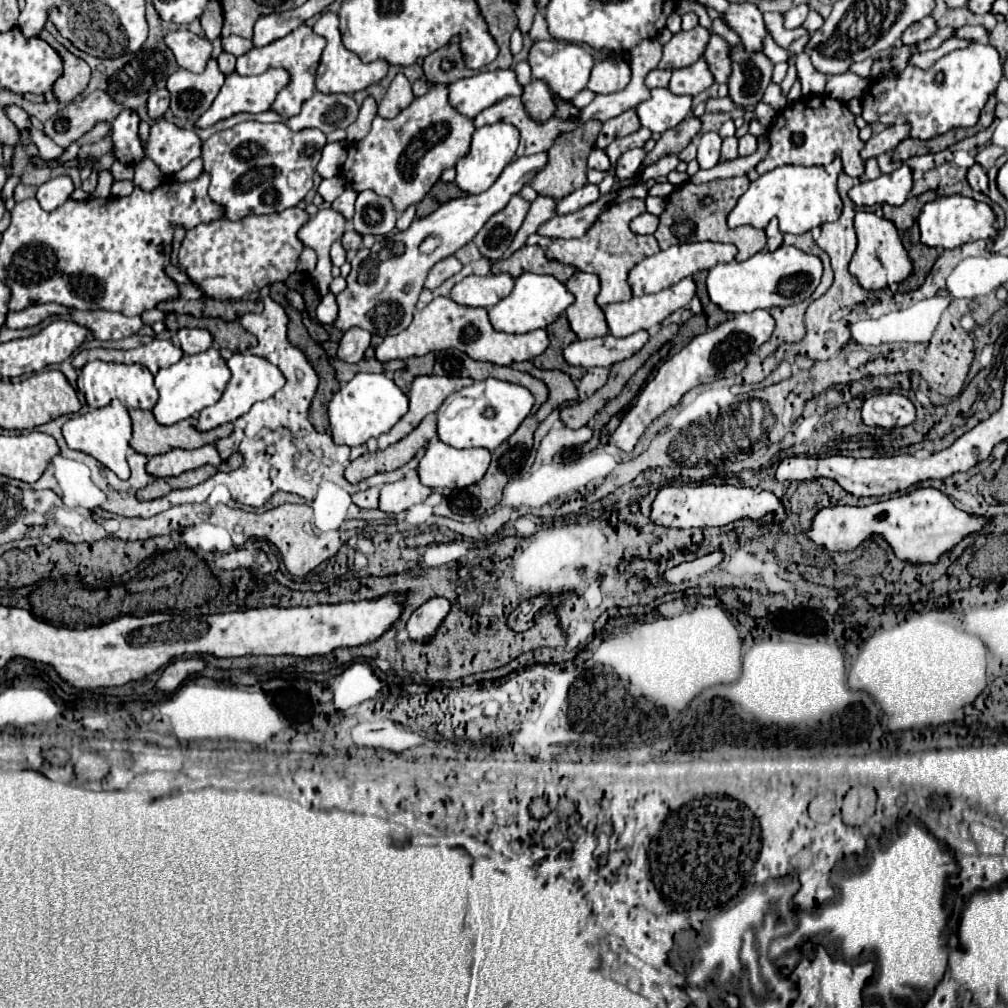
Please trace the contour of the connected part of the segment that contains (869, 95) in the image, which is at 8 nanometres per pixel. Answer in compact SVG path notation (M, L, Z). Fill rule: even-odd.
M971 43L967 49L957 49L941 57L931 69L919 69L909 65L903 75L891 79L879 79L869 85L863 95L863 119L867 123L881 121L885 125L909 123L909 137L931 139L957 127L973 127L979 121L979 113L985 101L995 93L997 83L1003 77L1001 59L993 45Z

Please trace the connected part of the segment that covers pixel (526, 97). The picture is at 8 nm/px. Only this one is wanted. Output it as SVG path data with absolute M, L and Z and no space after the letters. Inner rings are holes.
M531 79L529 87L523 89L523 95L521 95L521 101L527 109L527 115L533 119L533 121L547 121L553 111L555 111L555 105L551 101L551 89L547 87L547 83L539 81L539 79Z

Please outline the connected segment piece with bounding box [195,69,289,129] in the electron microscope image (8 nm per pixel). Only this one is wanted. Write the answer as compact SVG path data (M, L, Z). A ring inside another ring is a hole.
M269 69L263 75L255 75L255 77L241 77L237 73L231 73L229 77L225 77L225 85L221 87L221 91L215 97L213 105L209 107L209 111L205 111L195 121L195 129L209 129L217 121L227 119L227 117L233 117L237 113L261 113L261 111L267 111L271 107L271 103L275 101L277 93L287 83L289 83L289 73L285 69Z

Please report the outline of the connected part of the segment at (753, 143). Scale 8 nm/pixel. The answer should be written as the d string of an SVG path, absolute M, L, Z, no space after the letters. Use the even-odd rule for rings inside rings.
M743 135L741 139L739 139L739 155L741 157L749 157L749 155L753 155L757 151L757 139L753 137L753 135Z

